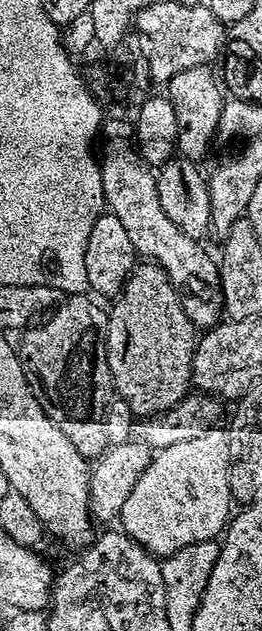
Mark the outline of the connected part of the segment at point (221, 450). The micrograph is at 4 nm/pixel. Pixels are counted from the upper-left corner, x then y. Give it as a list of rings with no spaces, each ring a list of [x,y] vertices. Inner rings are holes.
[[[215,428],[199,440],[172,444],[162,451],[157,451],[125,502],[118,517],[123,533],[136,540],[155,557],[165,558],[194,543],[215,541],[225,531],[232,514],[230,506],[233,507],[234,504],[231,496],[234,455],[227,433],[220,431],[221,429]]]

